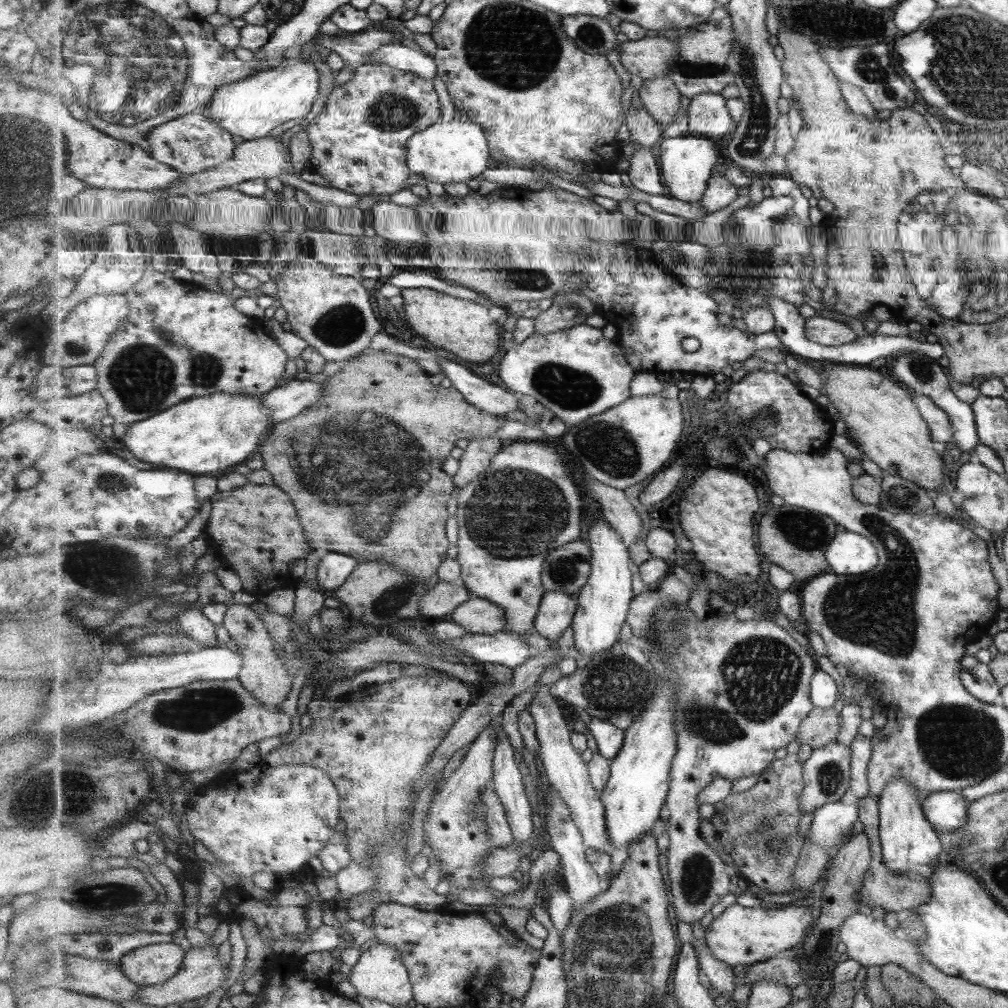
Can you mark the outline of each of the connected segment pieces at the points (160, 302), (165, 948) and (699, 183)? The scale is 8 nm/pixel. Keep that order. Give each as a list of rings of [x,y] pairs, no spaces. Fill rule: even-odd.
[[[149,266],[139,284],[125,293],[132,307],[128,320],[109,338],[104,353],[94,364],[99,374],[96,390],[108,402],[110,420],[129,426],[189,398],[220,392],[262,396],[282,386],[281,376],[285,374],[289,360],[287,352],[265,334],[263,324],[259,324],[255,317],[247,318],[237,310],[237,300],[249,294],[238,287],[229,294],[219,294],[193,282],[167,278]]]
[[[152,940],[150,945],[139,945],[135,950],[129,951],[122,958],[121,968],[132,982],[140,986],[161,985],[179,974],[185,957],[186,952],[179,944],[173,942],[159,943]]]
[[[690,133],[673,138],[664,138],[659,161],[664,184],[670,193],[669,196],[679,198],[683,202],[691,202],[691,204],[703,200],[704,192],[708,189],[709,180],[713,176],[715,165],[718,165],[719,152],[717,147],[716,140]]]

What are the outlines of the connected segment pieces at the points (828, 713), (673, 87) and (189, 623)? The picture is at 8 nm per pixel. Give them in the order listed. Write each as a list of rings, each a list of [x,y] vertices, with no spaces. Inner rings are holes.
[[[815,707],[809,717],[803,722],[801,726],[800,734],[798,735],[798,742],[802,744],[809,745],[813,750],[819,748],[825,748],[832,742],[838,740],[840,734],[841,723],[839,727],[839,720],[842,719],[835,708],[821,709]]]
[[[672,78],[647,79],[641,81],[638,89],[643,106],[658,123],[666,127],[677,118],[682,94]]]
[[[191,606],[179,615],[173,617],[185,632],[186,636],[193,640],[208,646],[209,648],[217,647],[217,634],[215,634],[215,624],[203,615],[201,609]]]

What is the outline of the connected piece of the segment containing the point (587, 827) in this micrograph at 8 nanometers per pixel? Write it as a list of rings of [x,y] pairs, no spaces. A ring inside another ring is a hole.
[[[549,684],[542,686],[536,691],[528,710],[534,717],[537,737],[541,742],[541,758],[548,777],[548,782],[562,796],[562,799],[569,805],[572,818],[577,824],[588,847],[604,851],[607,846],[612,846],[607,829],[607,815],[604,803],[601,800],[599,791],[593,786],[588,764],[583,762],[580,752],[572,744],[572,732],[565,720],[565,714],[559,706],[558,700],[553,698],[549,692]]]

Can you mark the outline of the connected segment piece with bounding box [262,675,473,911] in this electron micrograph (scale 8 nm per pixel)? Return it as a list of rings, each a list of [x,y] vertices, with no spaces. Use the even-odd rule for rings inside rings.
[[[403,675],[393,682],[387,682],[386,684],[373,684],[371,686],[366,686],[361,690],[355,692],[348,696],[347,700],[339,700],[335,704],[327,702],[321,694],[315,695],[315,698],[308,704],[307,714],[311,715],[311,726],[305,730],[305,732],[300,733],[300,735],[289,745],[283,745],[277,748],[276,751],[271,752],[271,754],[262,756],[263,763],[269,764],[271,767],[283,767],[284,765],[312,765],[313,767],[324,770],[329,773],[329,776],[336,783],[338,790],[340,791],[340,815],[341,821],[345,823],[346,834],[349,843],[349,850],[352,854],[353,860],[358,863],[363,863],[368,867],[373,867],[380,874],[380,882],[376,884],[376,888],[371,890],[372,897],[376,901],[381,901],[385,903],[399,903],[405,906],[417,907],[419,910],[424,911],[435,911],[443,904],[448,903],[446,895],[439,894],[436,889],[429,889],[423,881],[417,877],[411,871],[411,867],[407,867],[405,864],[405,844],[400,842],[401,836],[405,834],[405,830],[410,829],[411,818],[412,818],[412,808],[410,808],[410,790],[414,787],[414,782],[420,777],[421,773],[424,773],[424,769],[429,766],[429,762],[432,761],[433,754],[437,752],[437,748],[443,744],[445,737],[448,736],[449,732],[456,726],[456,723],[460,721],[461,716],[464,715],[465,710],[468,710],[469,706],[473,704],[473,694],[471,690],[463,684],[463,682],[455,679],[453,677],[438,679],[437,677],[423,676],[406,676]],[[377,855],[380,864],[378,866],[370,866],[372,858]]]

